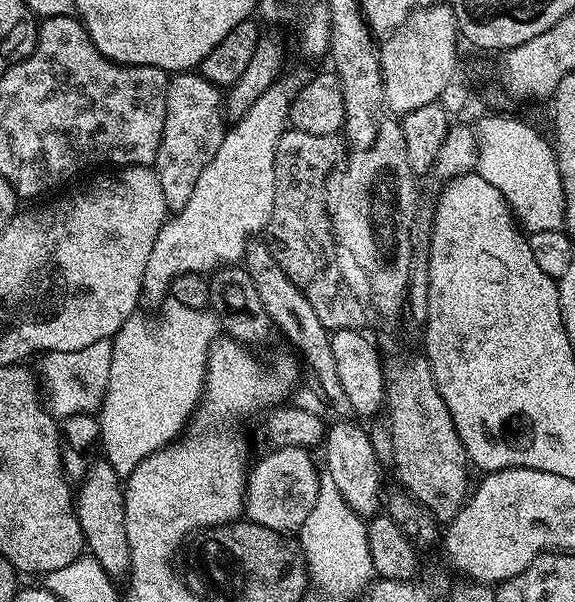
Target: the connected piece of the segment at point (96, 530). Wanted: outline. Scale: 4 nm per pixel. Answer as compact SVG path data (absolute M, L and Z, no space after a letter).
M92 460L88 464L87 473L78 482L77 492L73 497L75 514L83 532L86 552L95 557L97 563L101 563L101 567L105 567L105 571L112 579L123 579L128 576L131 567L129 539L125 531L125 485L121 480L121 473L119 477L118 471L111 466L114 464L110 460L102 460Z

